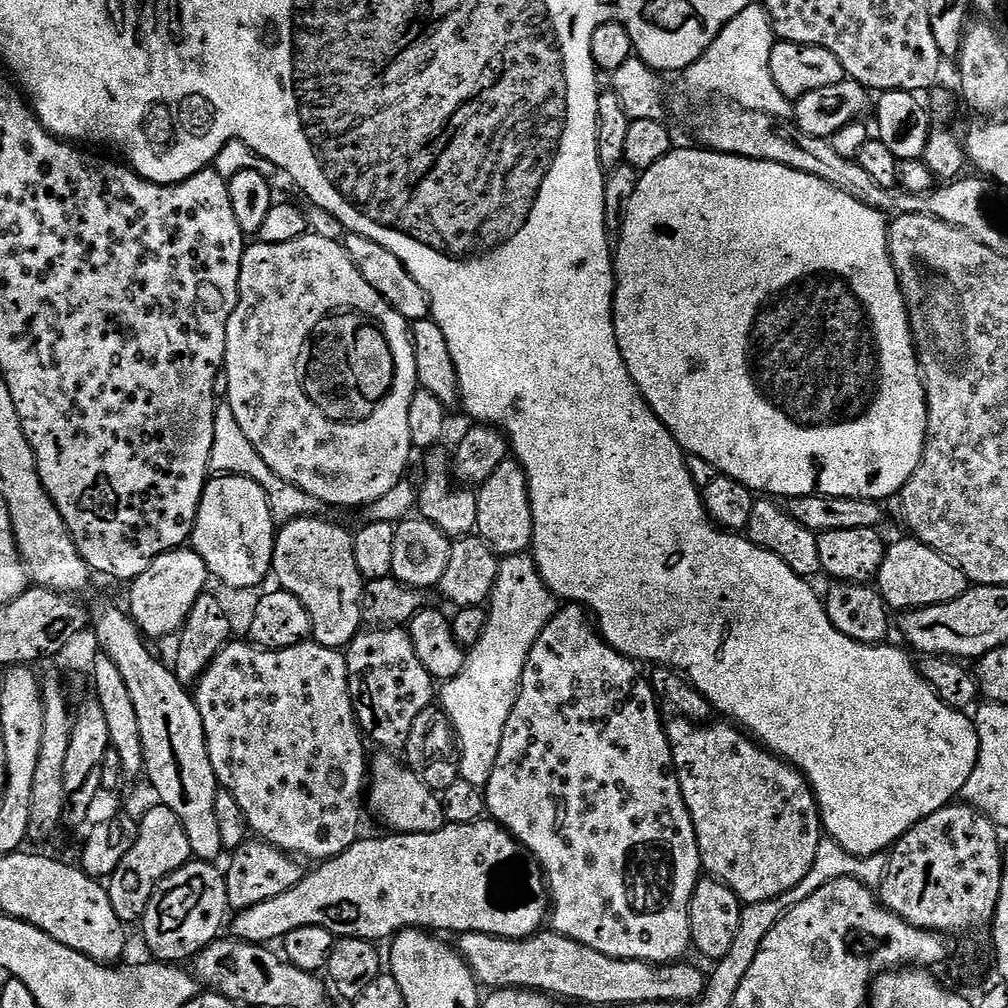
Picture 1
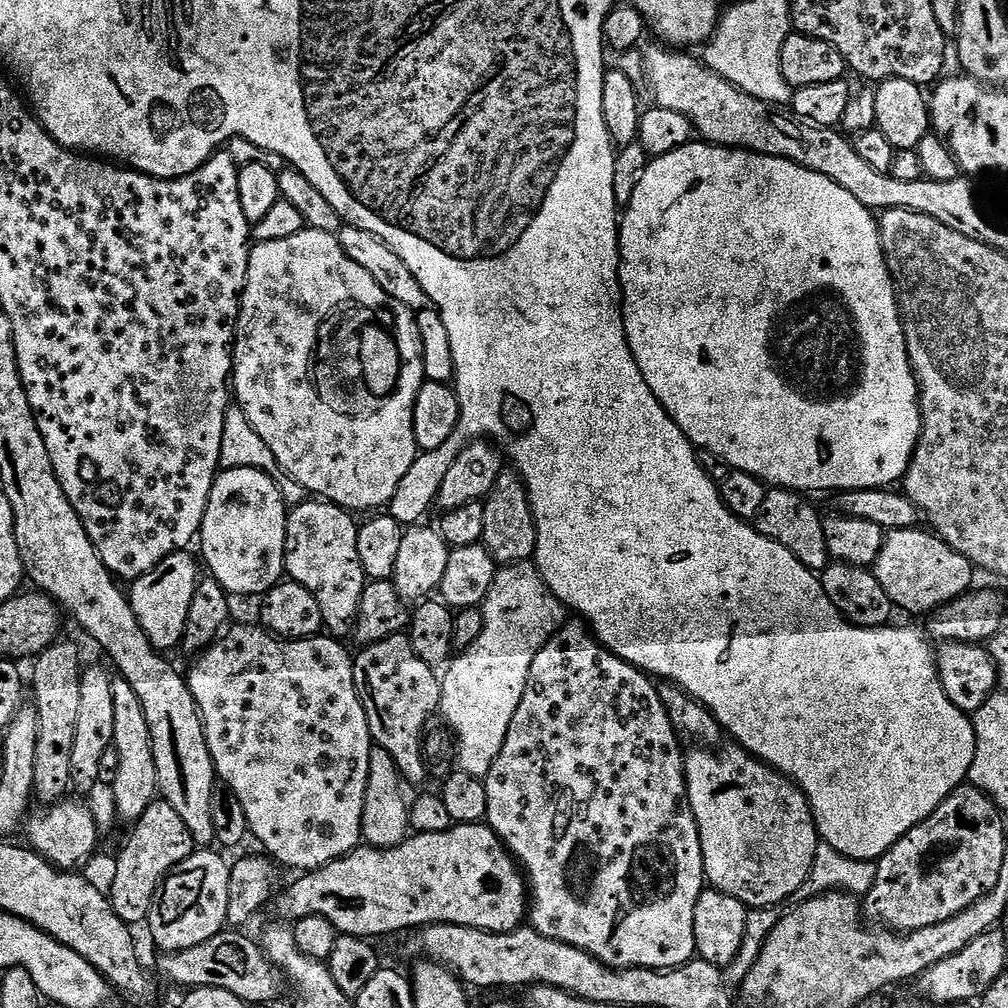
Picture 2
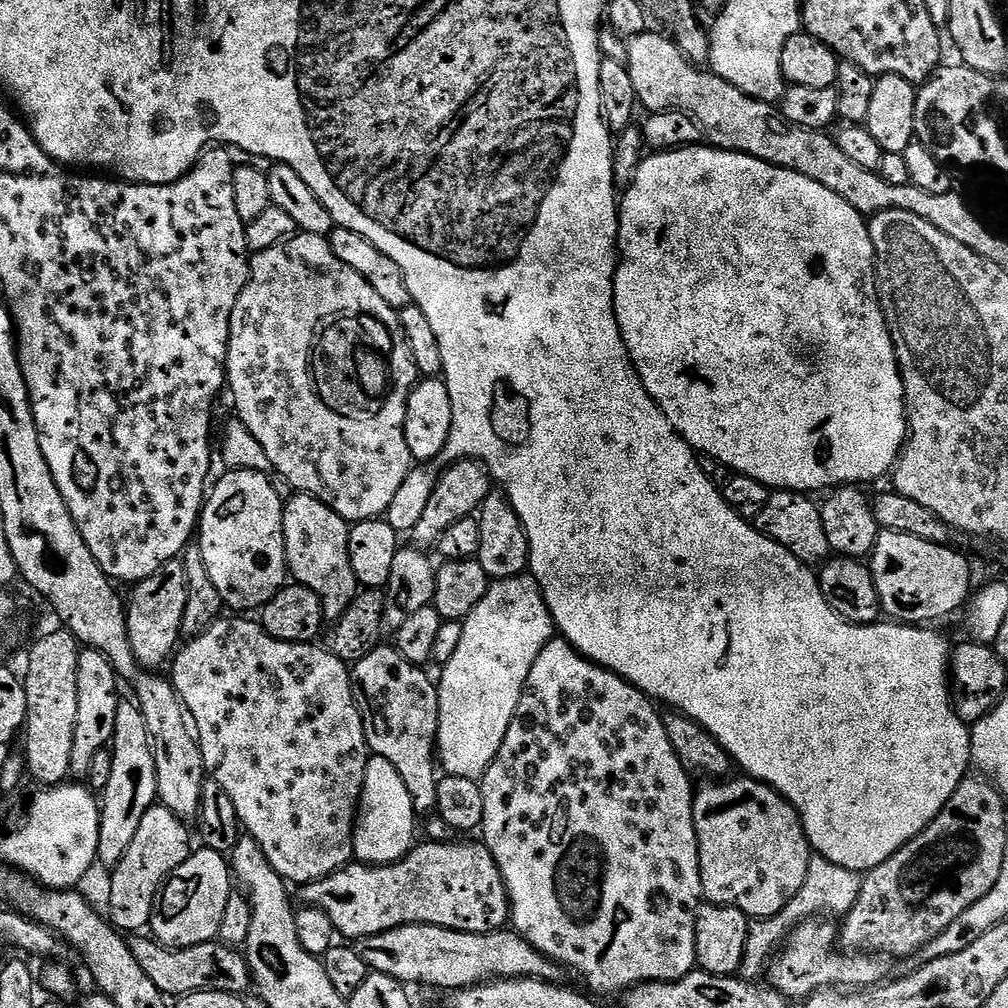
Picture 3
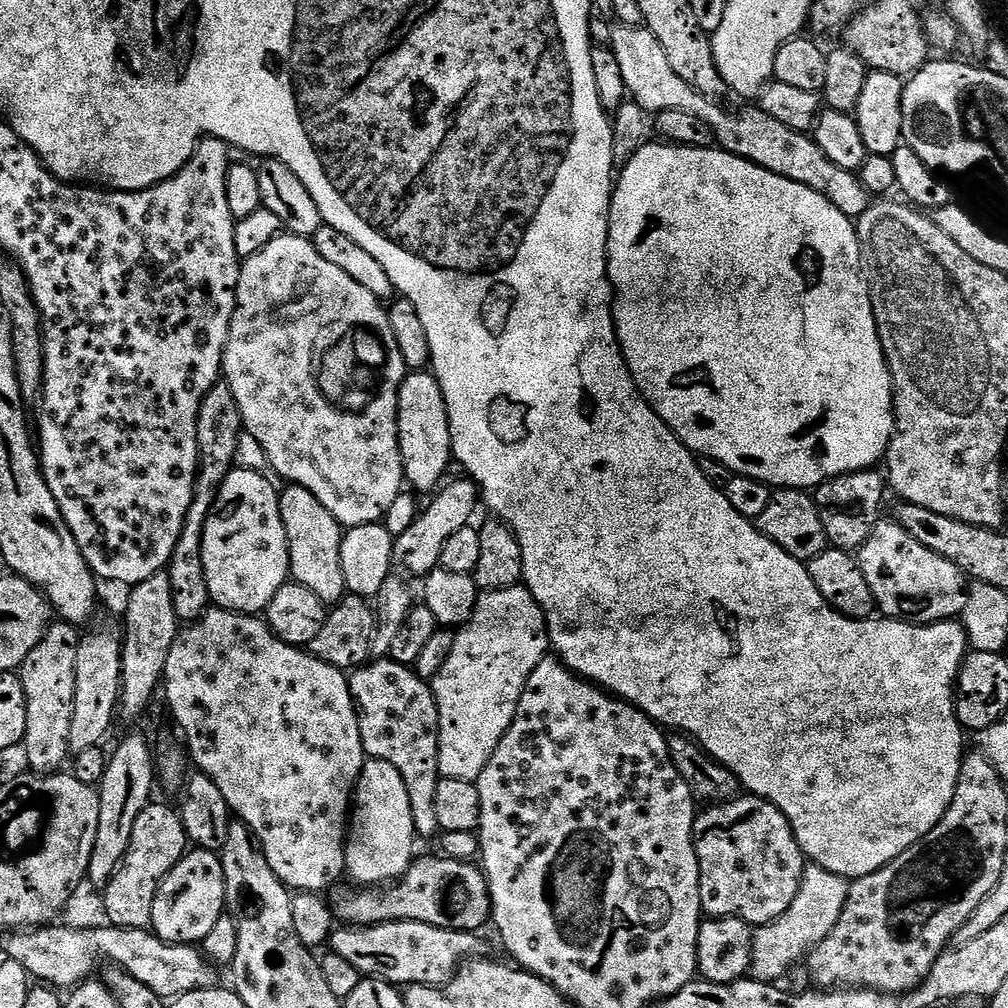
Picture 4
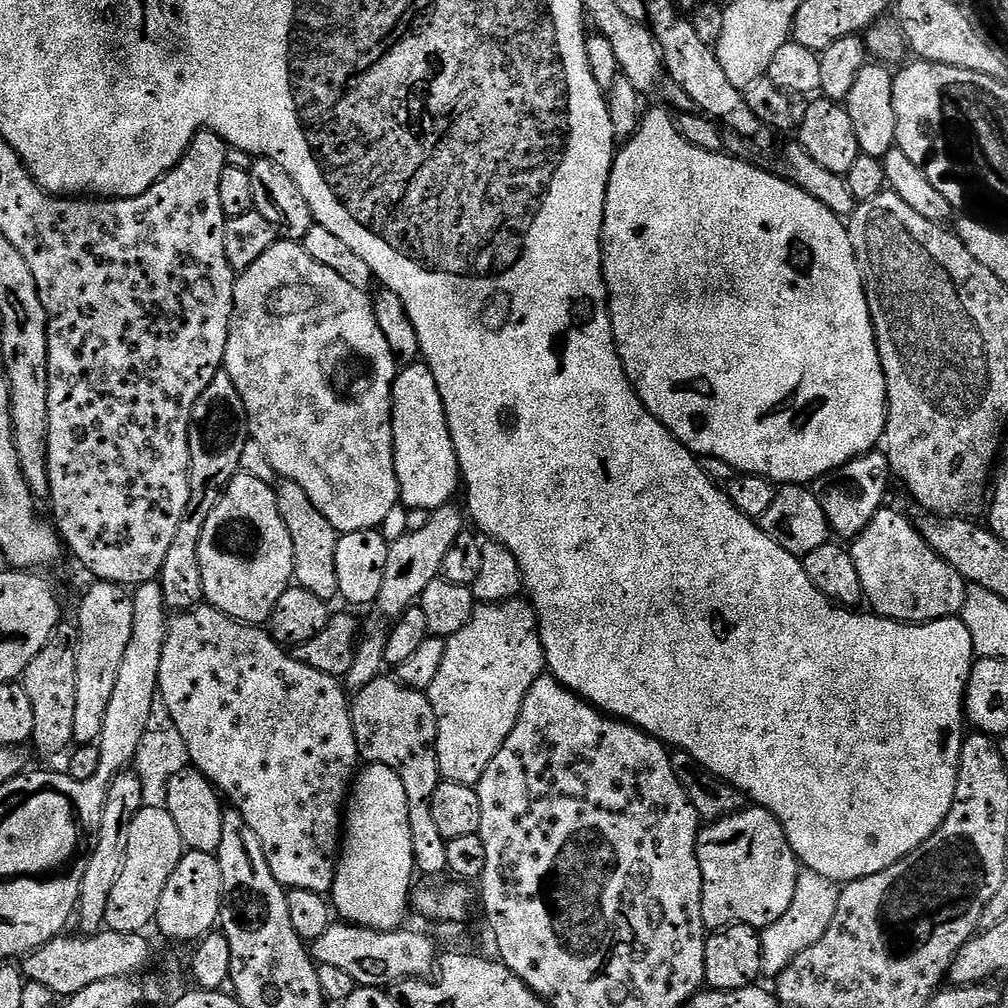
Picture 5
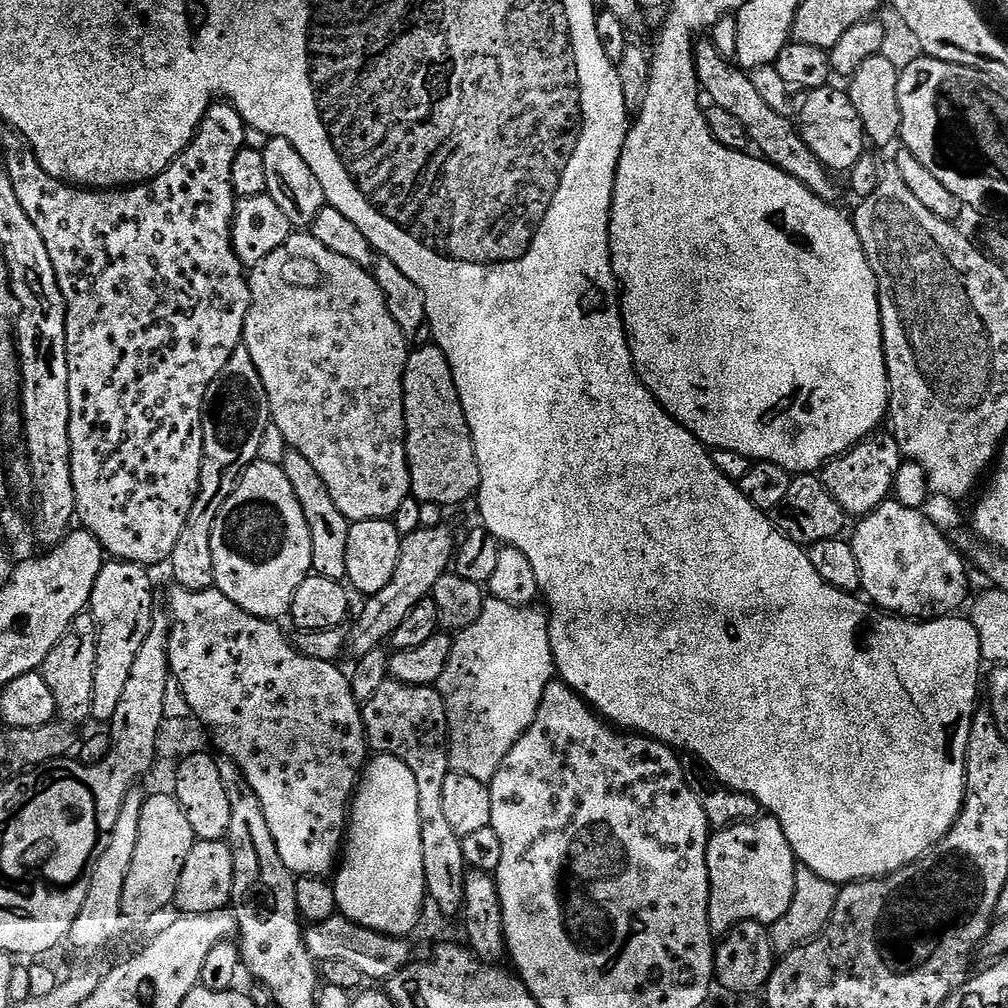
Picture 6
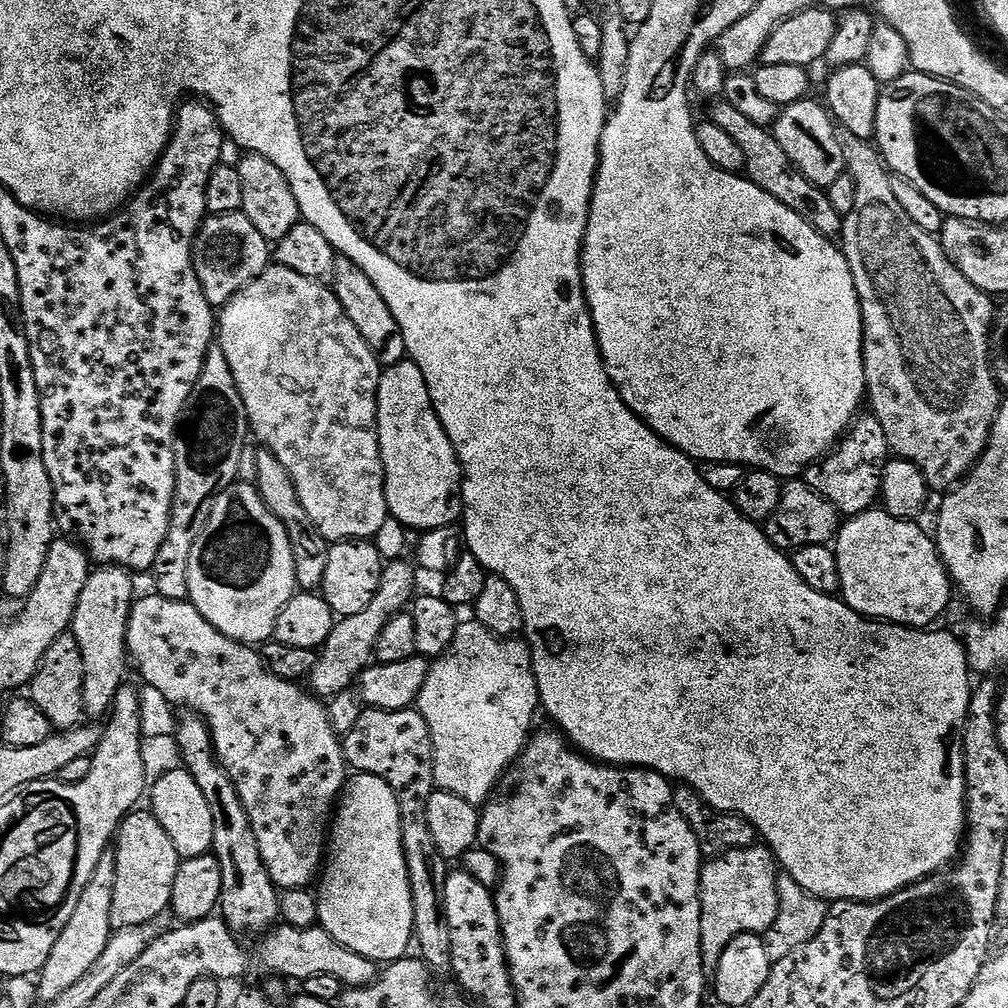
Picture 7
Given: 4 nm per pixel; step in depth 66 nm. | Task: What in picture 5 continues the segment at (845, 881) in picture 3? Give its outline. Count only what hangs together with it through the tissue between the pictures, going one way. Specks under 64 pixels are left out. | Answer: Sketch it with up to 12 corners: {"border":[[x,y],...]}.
{"border":[[801,871],[790,910],[760,932],[779,978],[823,938],[841,885]]}

